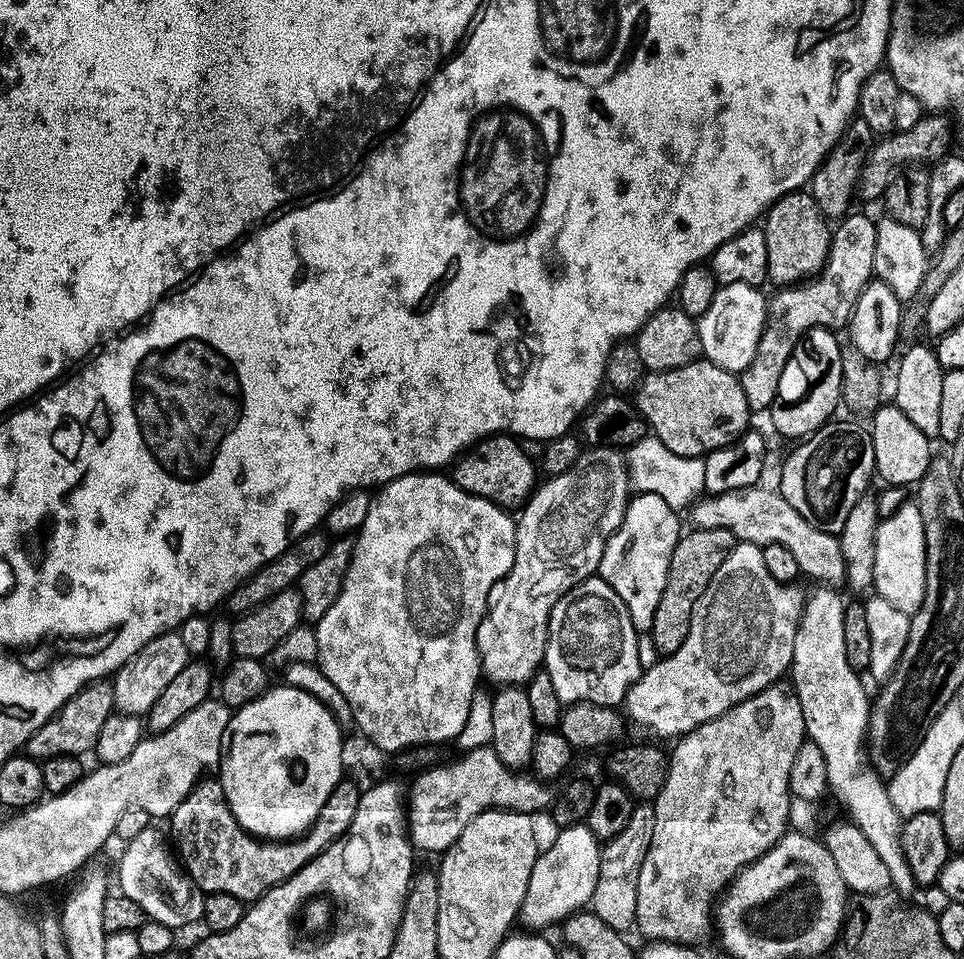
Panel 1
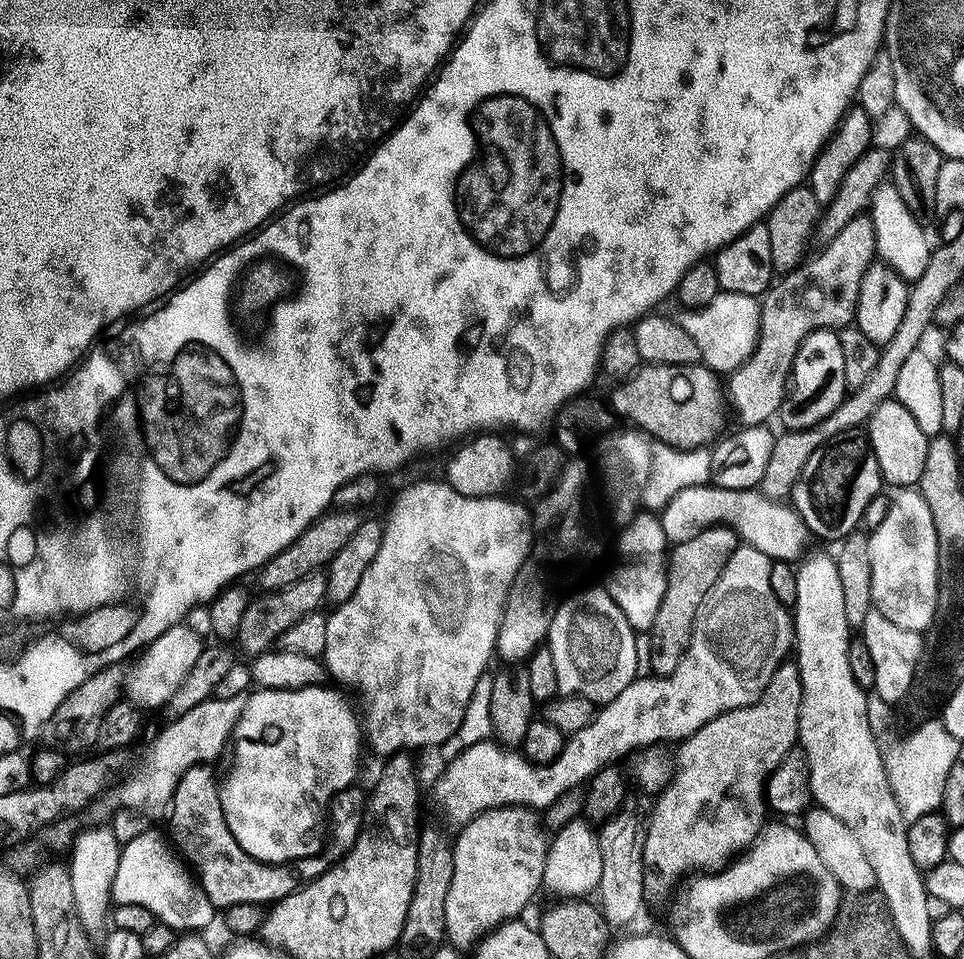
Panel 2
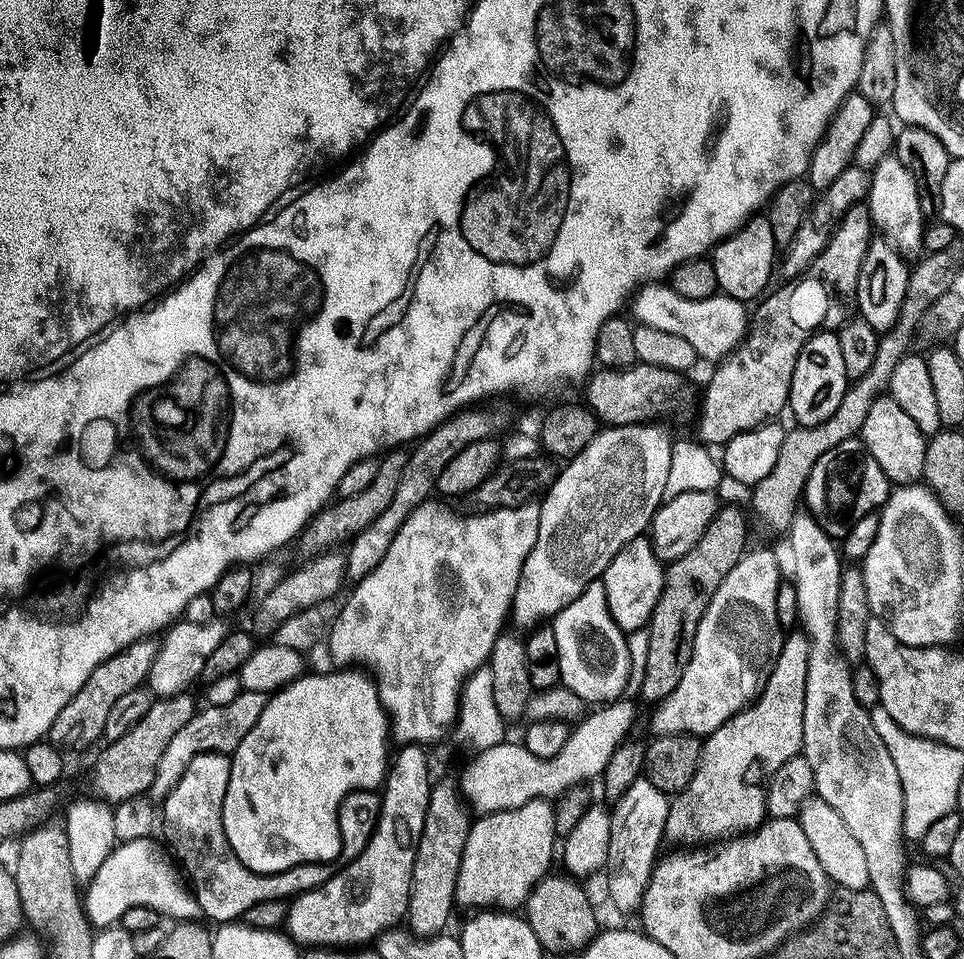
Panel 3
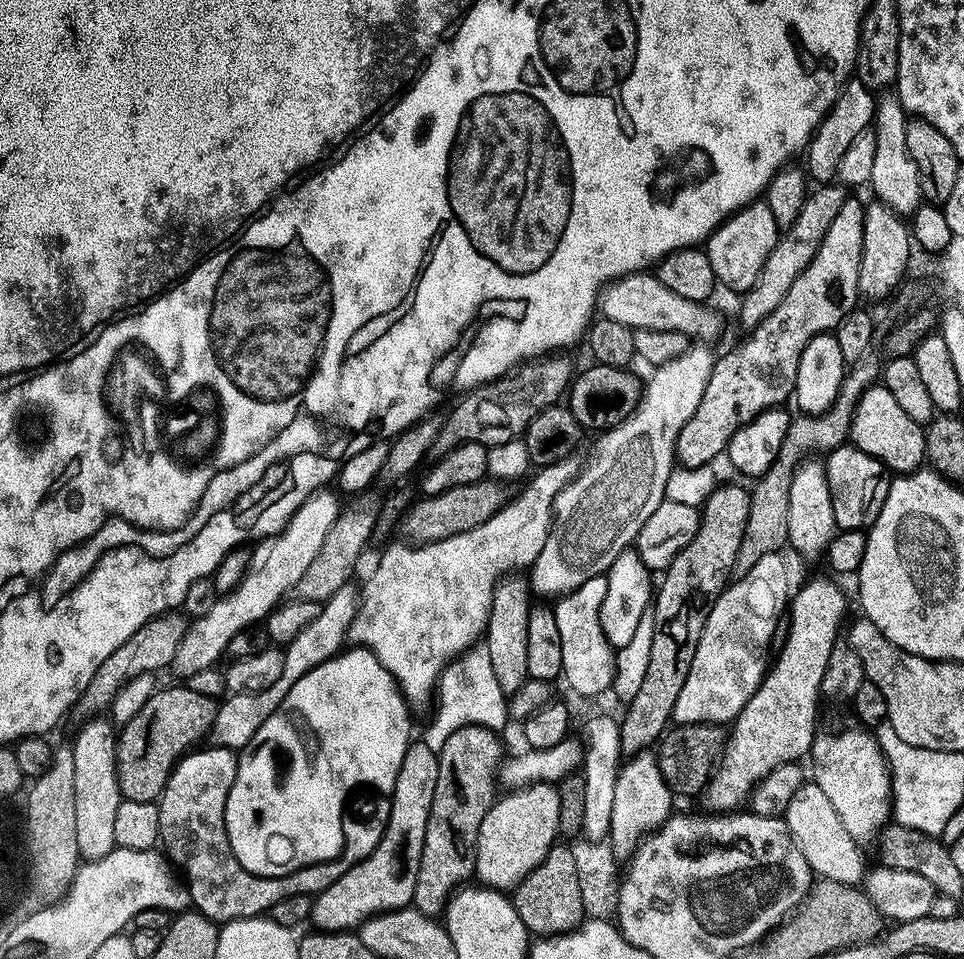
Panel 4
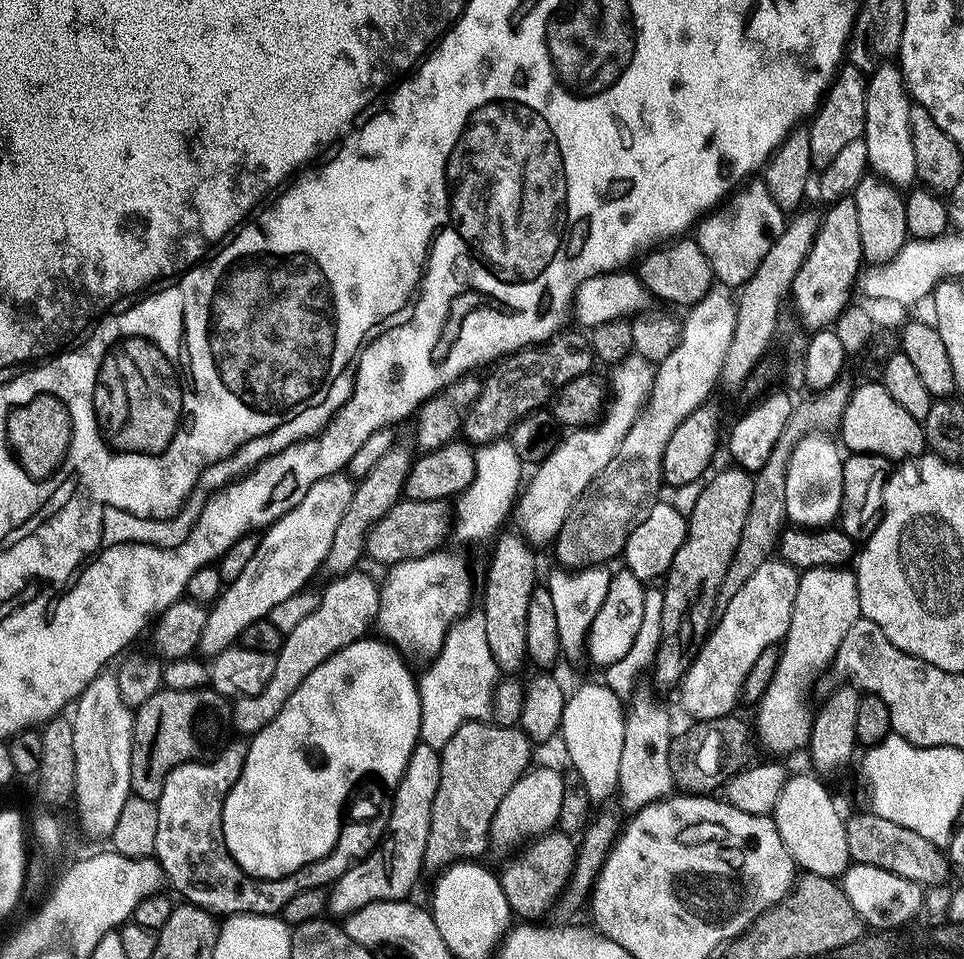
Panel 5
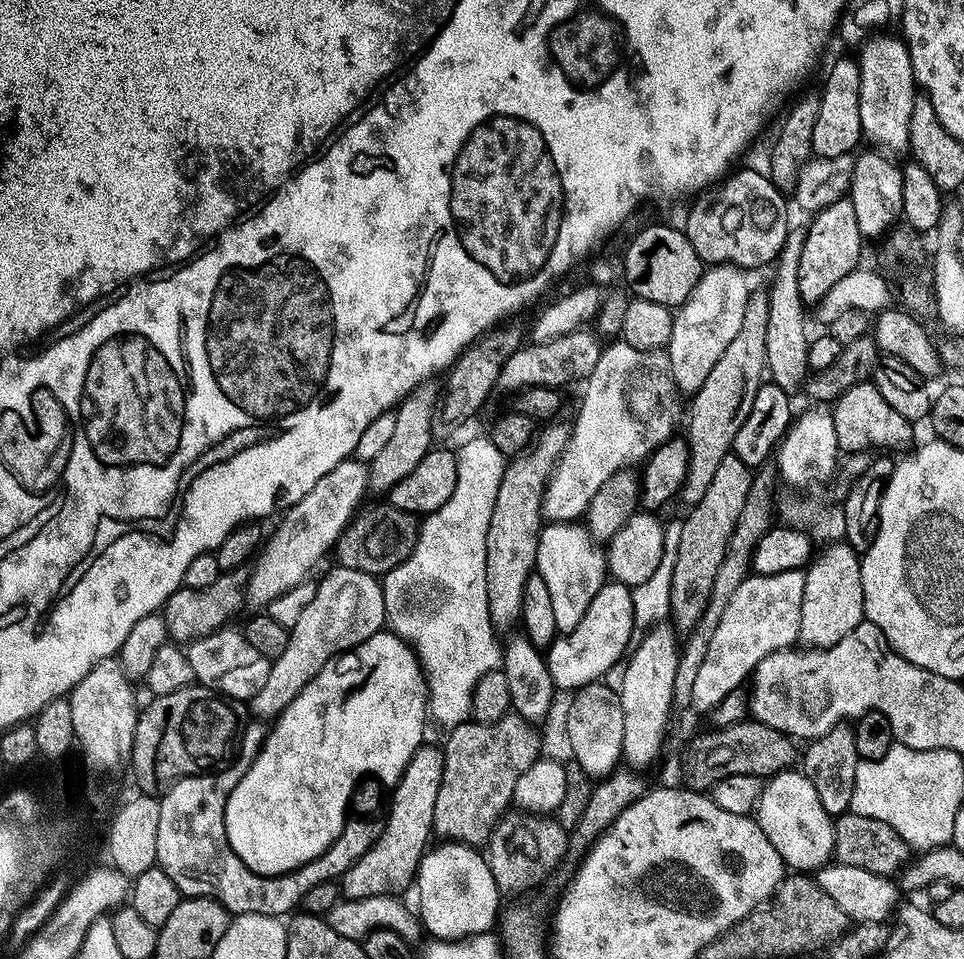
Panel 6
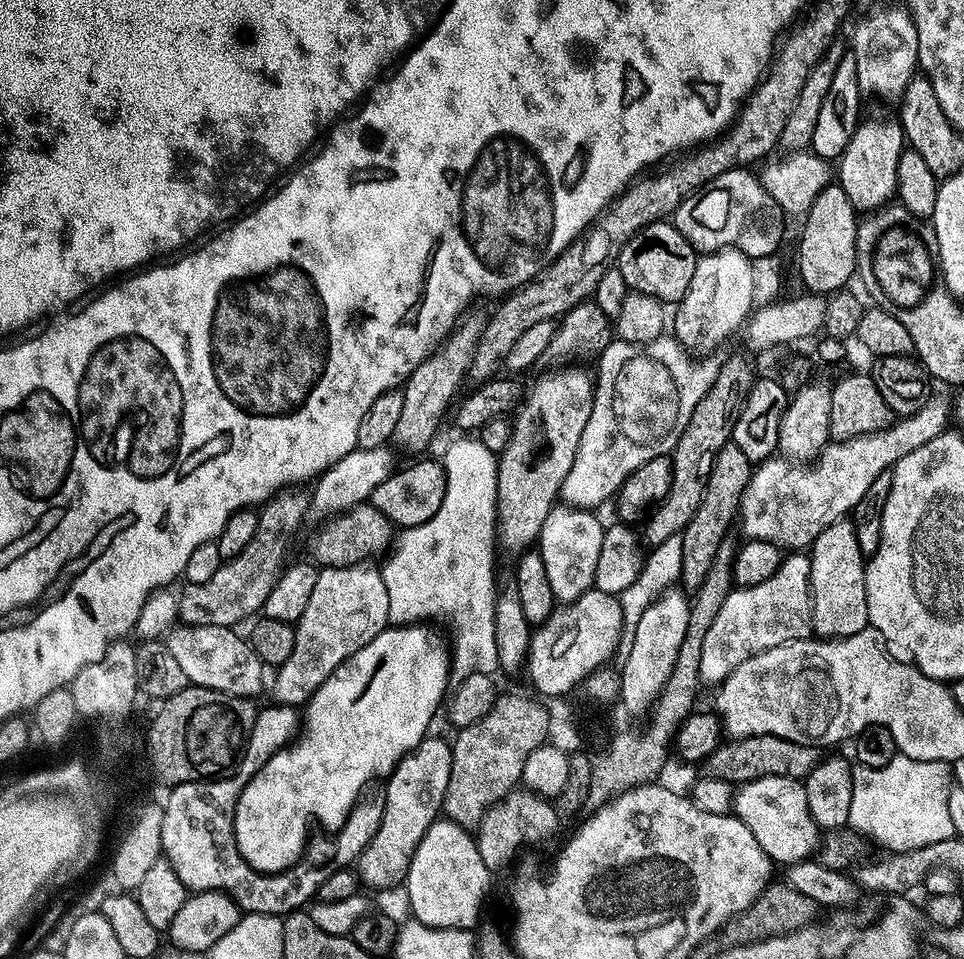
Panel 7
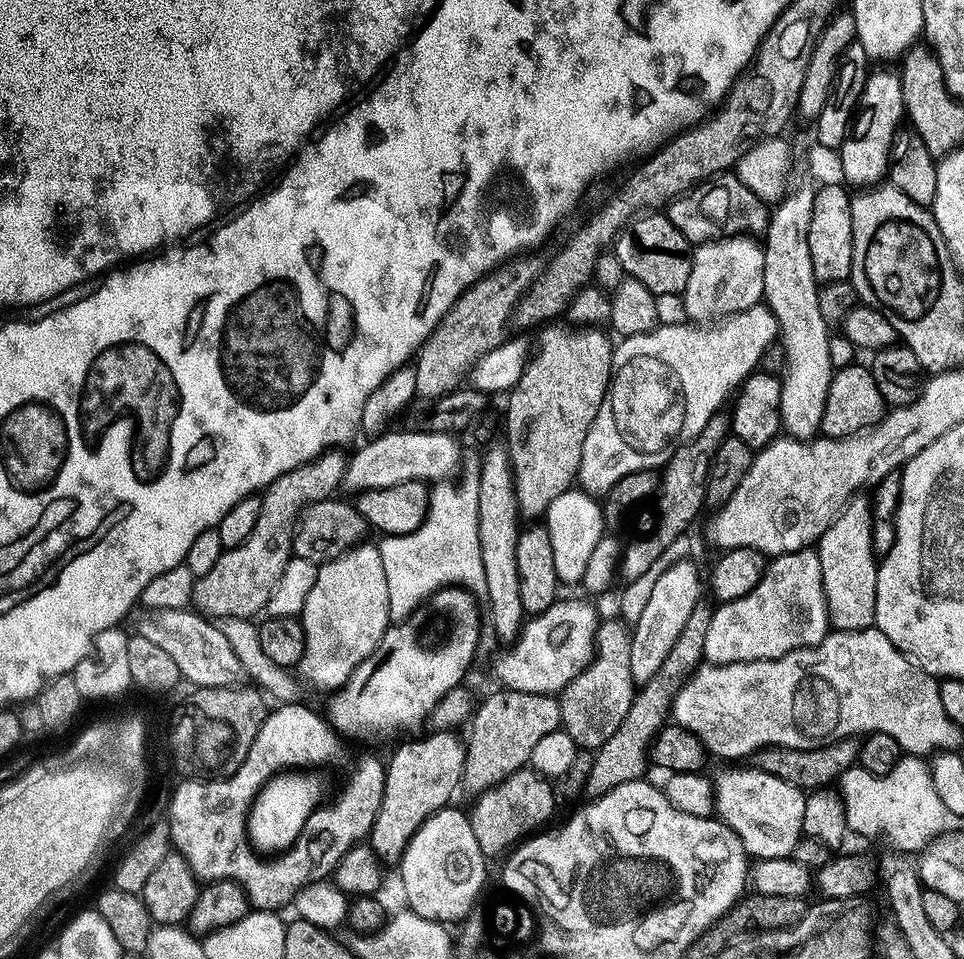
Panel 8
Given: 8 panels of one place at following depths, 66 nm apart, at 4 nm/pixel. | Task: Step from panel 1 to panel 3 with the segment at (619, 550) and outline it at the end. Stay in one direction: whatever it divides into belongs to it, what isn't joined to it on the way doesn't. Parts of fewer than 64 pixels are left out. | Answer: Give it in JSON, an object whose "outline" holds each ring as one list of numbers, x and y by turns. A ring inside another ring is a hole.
{"outline":[[648,538,630,541,606,567,602,583,608,609,616,625,626,634,643,629,652,617,654,606,662,594,665,571,665,565,654,554,651,539]]}

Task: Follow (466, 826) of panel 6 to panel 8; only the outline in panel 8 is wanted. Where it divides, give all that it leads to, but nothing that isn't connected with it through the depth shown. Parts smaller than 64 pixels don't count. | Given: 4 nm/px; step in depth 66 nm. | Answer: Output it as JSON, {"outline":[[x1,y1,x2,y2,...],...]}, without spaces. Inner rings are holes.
{"outline":[[499,691,479,701,466,728,463,783,475,790,490,788,523,769,531,761,534,746,538,746,540,739,561,727,560,702,555,695]]}

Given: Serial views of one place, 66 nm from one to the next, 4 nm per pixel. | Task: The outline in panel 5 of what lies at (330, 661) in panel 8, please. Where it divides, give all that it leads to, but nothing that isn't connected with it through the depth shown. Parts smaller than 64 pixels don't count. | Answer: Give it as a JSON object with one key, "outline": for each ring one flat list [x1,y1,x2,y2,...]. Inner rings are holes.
{"outline":[[353,570,344,576,335,577,321,591,316,610,310,612,296,628,285,635,279,653,275,655,274,673,259,695,239,697,235,701,234,722,245,736,255,735,273,720,294,692,327,657,338,649,352,644,365,635,365,628,375,621,379,604,379,587,376,582]]}

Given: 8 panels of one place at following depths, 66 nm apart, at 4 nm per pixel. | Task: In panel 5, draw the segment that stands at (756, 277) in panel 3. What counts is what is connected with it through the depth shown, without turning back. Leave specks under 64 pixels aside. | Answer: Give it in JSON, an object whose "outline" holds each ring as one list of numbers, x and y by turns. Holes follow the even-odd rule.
{"outline":[[752,180,737,189,717,211,707,213,697,223,694,239,710,262,713,277,723,287,739,288,753,277,782,234,785,223,786,214,770,196,764,182]]}

